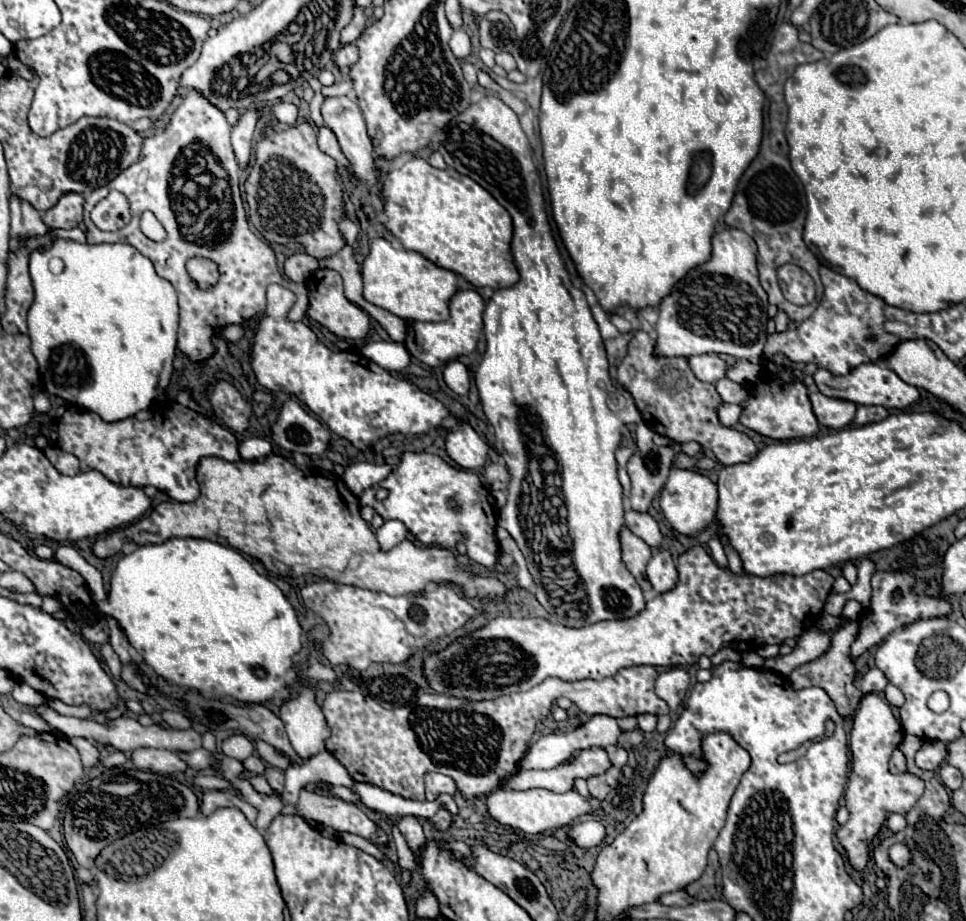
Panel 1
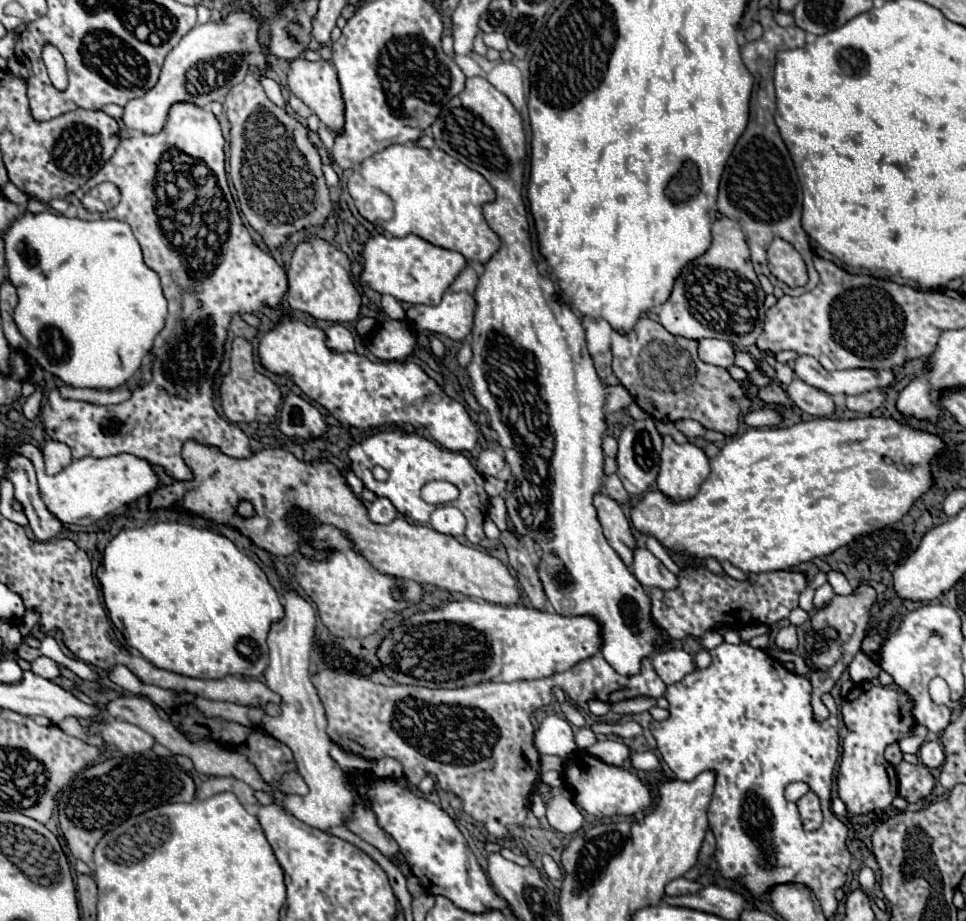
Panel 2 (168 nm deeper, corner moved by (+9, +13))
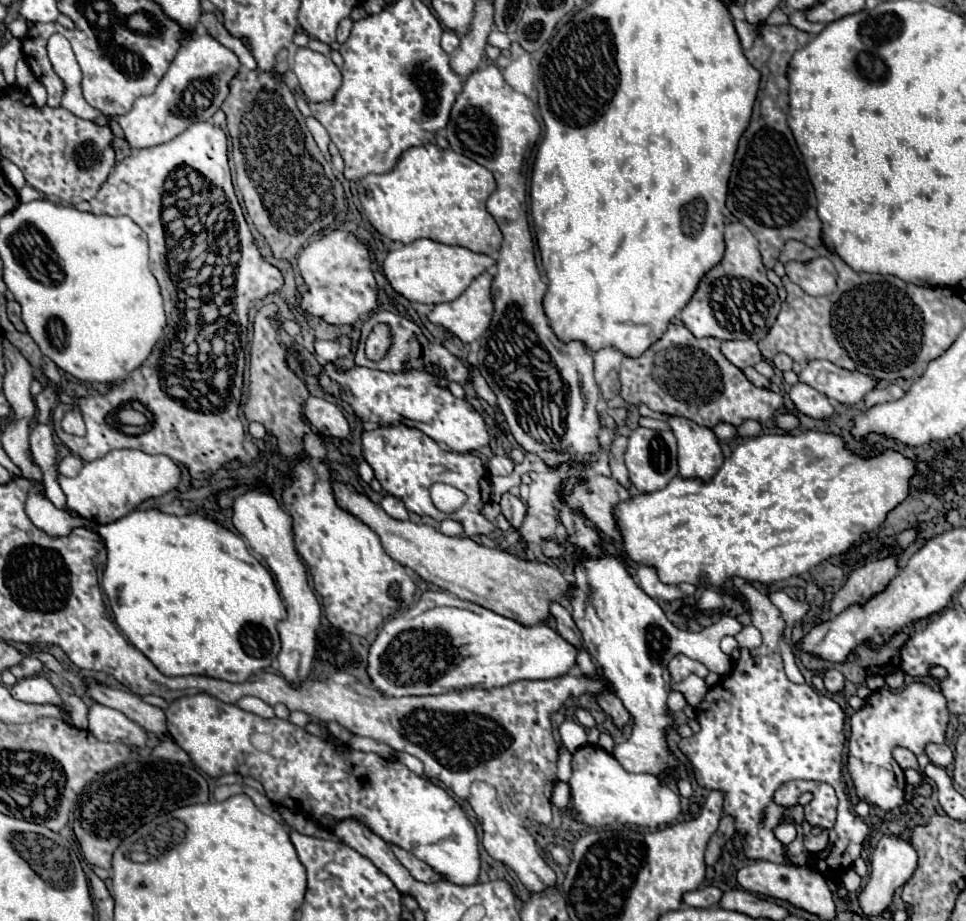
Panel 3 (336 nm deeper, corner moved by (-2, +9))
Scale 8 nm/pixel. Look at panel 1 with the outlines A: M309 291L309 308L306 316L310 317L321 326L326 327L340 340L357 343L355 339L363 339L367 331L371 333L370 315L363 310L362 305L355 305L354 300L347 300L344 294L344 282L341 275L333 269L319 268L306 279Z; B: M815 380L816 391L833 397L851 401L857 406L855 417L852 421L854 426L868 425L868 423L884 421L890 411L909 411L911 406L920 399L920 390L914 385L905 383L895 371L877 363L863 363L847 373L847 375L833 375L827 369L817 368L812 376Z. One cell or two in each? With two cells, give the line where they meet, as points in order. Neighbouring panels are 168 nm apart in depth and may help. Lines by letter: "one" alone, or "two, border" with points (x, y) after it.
A: one
B: two, border (857, 406), (859, 404), (882, 405), (889, 411)

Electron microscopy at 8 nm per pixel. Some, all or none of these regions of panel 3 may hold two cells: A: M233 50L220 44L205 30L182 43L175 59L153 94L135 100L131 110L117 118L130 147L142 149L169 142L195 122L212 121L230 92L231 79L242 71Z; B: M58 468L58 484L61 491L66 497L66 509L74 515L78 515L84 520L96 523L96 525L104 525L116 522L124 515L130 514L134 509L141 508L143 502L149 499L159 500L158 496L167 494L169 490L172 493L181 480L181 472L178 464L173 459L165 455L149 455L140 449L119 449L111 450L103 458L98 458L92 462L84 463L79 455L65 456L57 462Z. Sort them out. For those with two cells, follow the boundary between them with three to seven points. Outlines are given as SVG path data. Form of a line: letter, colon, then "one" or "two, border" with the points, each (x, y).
A: one
B: two, border (84, 463), (74, 476), (65, 476), (60, 472), (58, 473)

